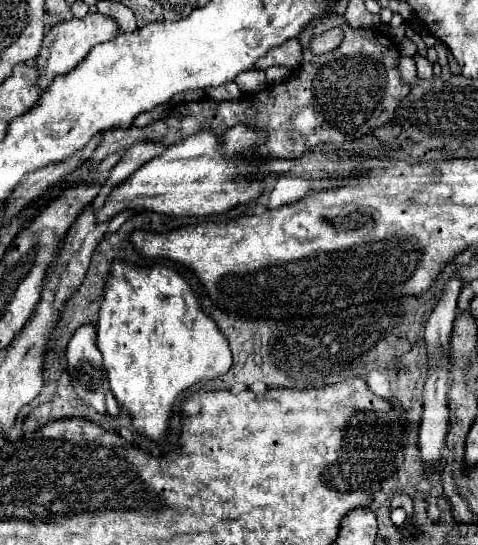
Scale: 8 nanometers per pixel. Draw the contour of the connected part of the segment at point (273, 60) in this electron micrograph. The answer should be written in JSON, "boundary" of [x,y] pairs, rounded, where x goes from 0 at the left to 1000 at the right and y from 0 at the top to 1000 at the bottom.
{"boundary":[[[607,72],[594,83],[586,83],[582,90],[565,90],[565,97],[556,97],[556,105],[548,105],[548,112],[540,112],[531,127],[556,130],[561,123],[573,123],[573,119],[623,123],[628,116],[632,116],[632,86],[623,72]]]}

